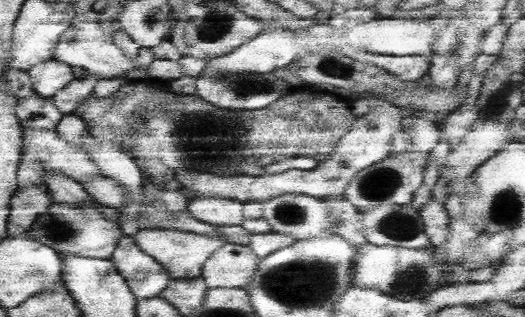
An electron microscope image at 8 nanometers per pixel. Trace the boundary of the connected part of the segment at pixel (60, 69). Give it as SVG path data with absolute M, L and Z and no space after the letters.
M54 60L32 66L29 75L36 94L50 98L64 90L75 79L69 64Z

